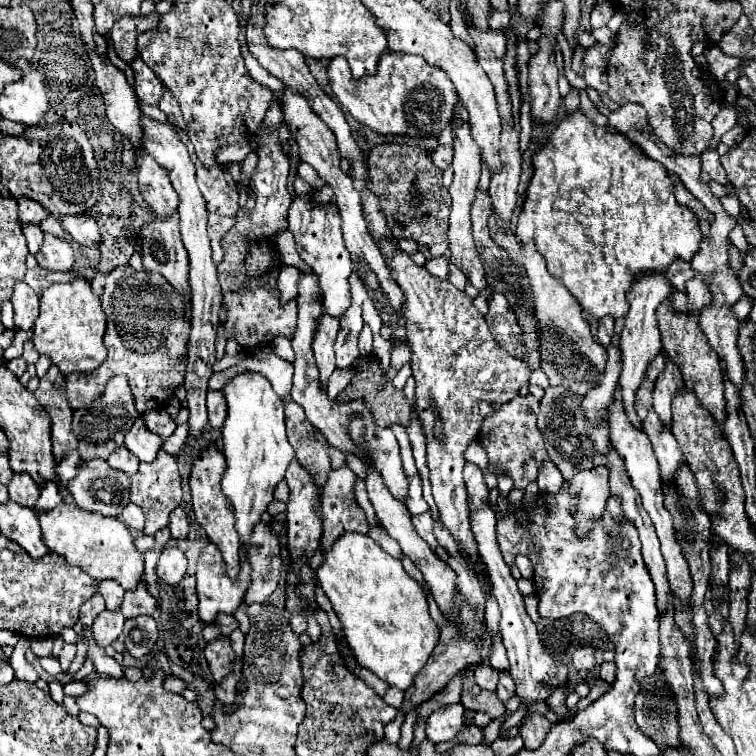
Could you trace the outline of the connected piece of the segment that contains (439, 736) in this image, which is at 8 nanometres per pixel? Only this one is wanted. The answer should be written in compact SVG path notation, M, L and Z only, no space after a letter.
M448 704L444 708L438 708L430 714L426 736L432 742L448 742L454 740L464 724L464 706L462 704Z

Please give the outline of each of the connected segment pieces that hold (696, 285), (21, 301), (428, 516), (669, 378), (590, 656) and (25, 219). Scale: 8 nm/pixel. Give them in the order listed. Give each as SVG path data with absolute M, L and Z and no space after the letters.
M696 274L692 280L686 282L686 294L682 294L676 288L672 288L670 300L672 300L672 304L674 304L676 310L688 312L688 314L696 314L702 308L710 306L712 296L710 296L710 292L708 292L708 288L704 284L704 276Z
M18 282L14 286L12 304L14 304L16 330L32 330L32 326L38 318L38 296L36 296L36 292L26 282Z
M424 512L420 516L412 516L412 520L414 520L414 528L420 534L420 538L426 540L432 550L436 550L438 542L436 542L436 538L432 534L432 512Z
M666 358L666 368L660 372L660 378L656 380L656 386L652 390L652 394L654 394L654 410L656 410L656 414L660 414L660 420L666 426L670 426L670 422L672 422L672 412L670 412L672 396L682 386L684 386L684 382L682 382L680 368L676 364L672 364L670 358Z
M584 646L584 648L578 648L572 656L572 662L574 662L574 668L576 670L588 670L592 672L594 666L596 666L596 658L594 658L594 648L590 646Z
M18 198L18 206L20 206L20 222L22 224L40 226L40 222L48 216L44 206L40 206L38 202L32 202L28 198Z

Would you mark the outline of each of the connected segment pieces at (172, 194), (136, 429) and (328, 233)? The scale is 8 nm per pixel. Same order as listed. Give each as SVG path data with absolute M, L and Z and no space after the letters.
M146 152L138 156L138 182L140 194L152 206L152 210L166 218L176 212L178 208L178 194L170 184L168 172Z
M138 418L132 426L132 430L126 434L126 448L140 458L140 462L152 462L162 446L162 438L154 432L150 432L142 418Z
M314 190L308 194L294 194L290 210L288 210L288 230L296 238L296 250L300 258L312 268L312 272L320 280L320 288L324 294L324 312L330 316L340 318L348 306L350 306L350 284L348 276L352 274L354 266L350 260L350 254L344 246L342 240L342 228L340 228L340 214L336 202L326 202L326 204L316 204L314 200Z

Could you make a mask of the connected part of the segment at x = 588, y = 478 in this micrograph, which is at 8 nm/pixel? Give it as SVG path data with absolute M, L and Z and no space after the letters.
M596 466L592 470L584 470L570 480L570 492L578 496L578 512L576 512L576 532L584 536L592 522L600 518L604 512L606 500L610 496L608 488L608 468Z

